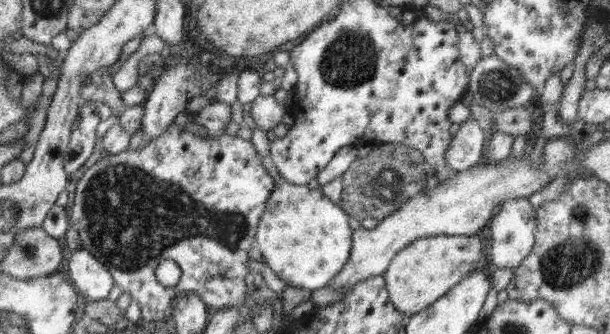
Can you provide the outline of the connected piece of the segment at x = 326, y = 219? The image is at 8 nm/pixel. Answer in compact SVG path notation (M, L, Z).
M259 127L254 128L251 143L256 152L261 155L261 163L274 179L275 187L266 201L266 209L260 217L258 231L255 236L257 248L260 249L264 262L288 284L305 290L318 290L328 286L329 282L337 275L337 272L349 261L352 248L353 230L348 225L350 216L345 214L341 206L331 202L319 187L309 188L308 185L296 185L286 182L276 170L276 166L270 158L270 144L266 135L267 131Z

